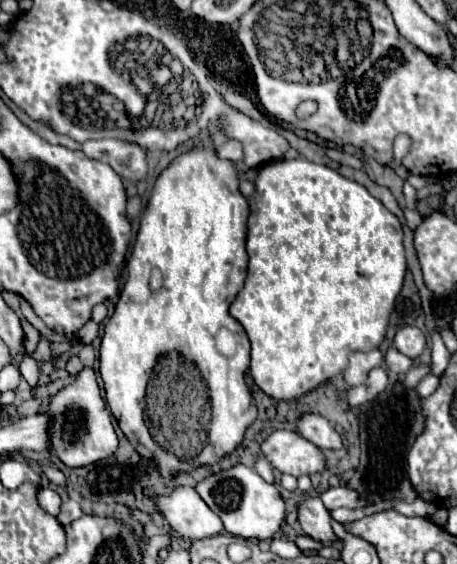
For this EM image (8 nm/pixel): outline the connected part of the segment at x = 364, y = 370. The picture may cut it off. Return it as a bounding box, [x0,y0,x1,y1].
[344,348,384,386]

